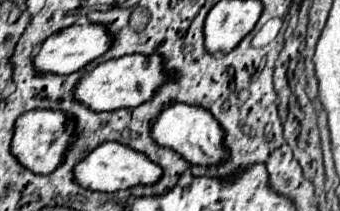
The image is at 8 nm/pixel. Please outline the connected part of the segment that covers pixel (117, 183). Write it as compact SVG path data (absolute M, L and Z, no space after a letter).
M103 142L97 148L93 148L83 160L79 160L73 168L73 178L79 182L79 186L87 190L97 190L97 192L117 192L125 190L137 184L151 184L159 180L159 166L155 162L147 162L143 154L135 154L129 146L123 146L119 142Z

